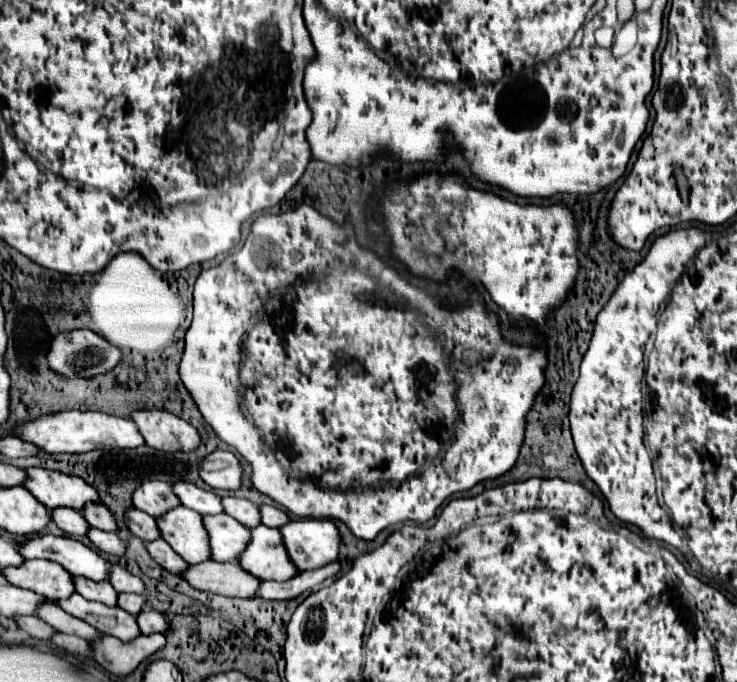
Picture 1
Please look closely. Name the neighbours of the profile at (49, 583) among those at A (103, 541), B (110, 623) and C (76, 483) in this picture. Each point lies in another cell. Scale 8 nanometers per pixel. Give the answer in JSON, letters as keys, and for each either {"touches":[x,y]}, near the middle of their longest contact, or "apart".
{"A":"apart","B":{"touches":[65,597]},"C":"apart"}

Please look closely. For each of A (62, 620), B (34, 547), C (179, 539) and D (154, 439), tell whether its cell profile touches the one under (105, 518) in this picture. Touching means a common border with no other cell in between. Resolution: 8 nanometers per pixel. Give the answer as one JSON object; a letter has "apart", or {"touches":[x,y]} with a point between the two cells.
{"A":"apart","B":"apart","C":"apart","D":"apart"}

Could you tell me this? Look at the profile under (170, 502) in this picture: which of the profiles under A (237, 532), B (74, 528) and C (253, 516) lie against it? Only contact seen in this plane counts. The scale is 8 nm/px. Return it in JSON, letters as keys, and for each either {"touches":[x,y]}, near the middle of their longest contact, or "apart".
{"A":"apart","B":"apart","C":"apart"}

